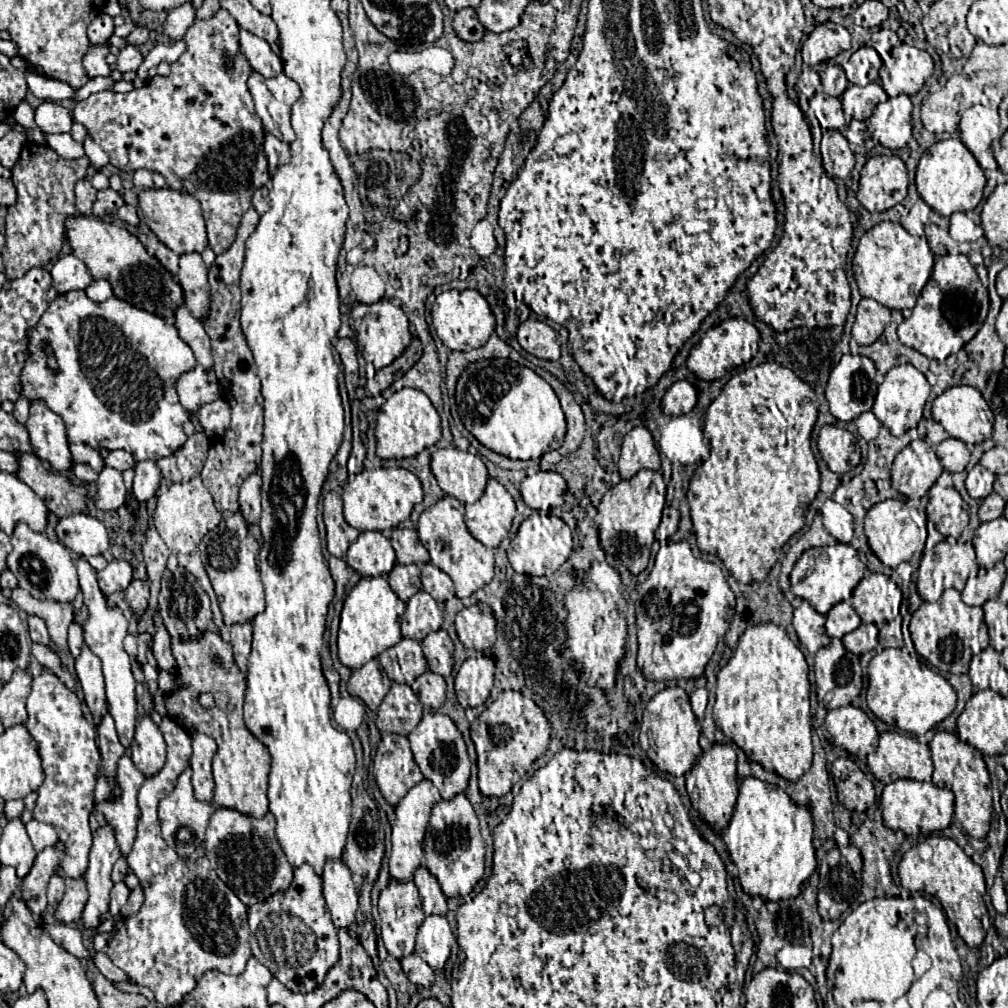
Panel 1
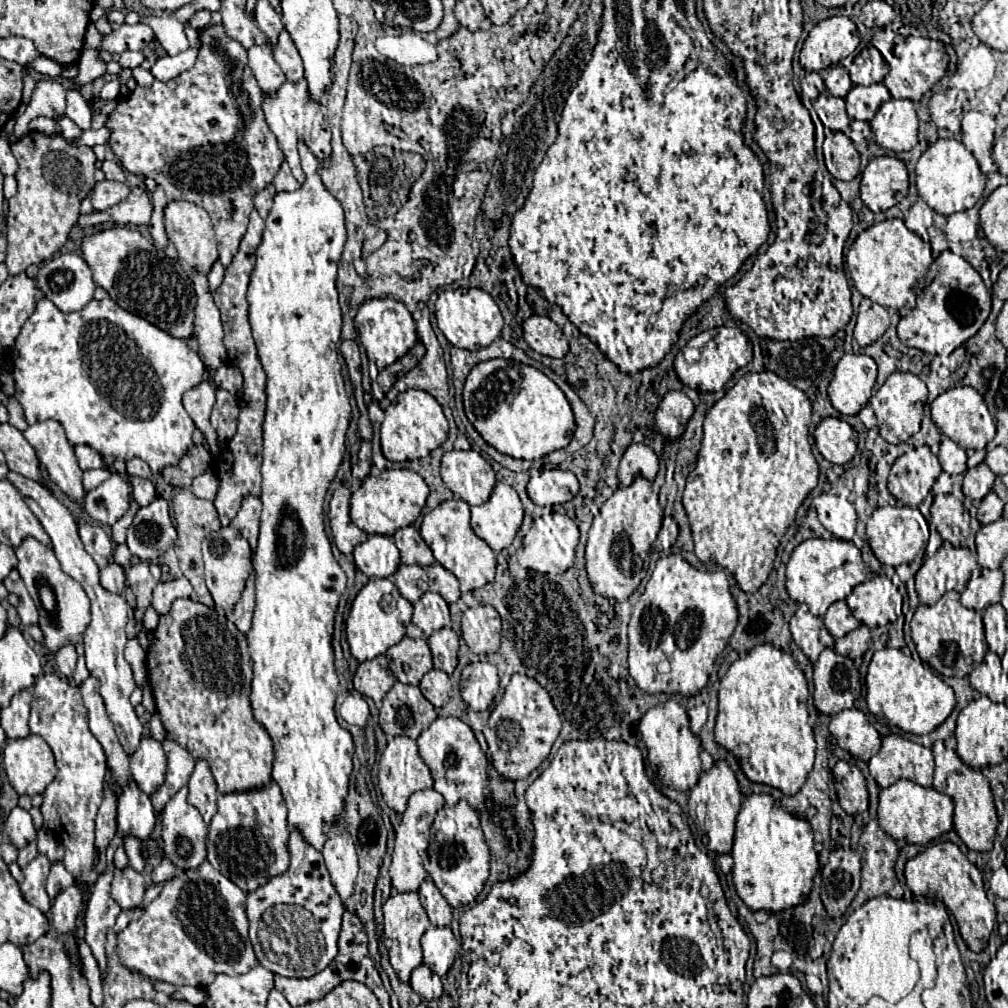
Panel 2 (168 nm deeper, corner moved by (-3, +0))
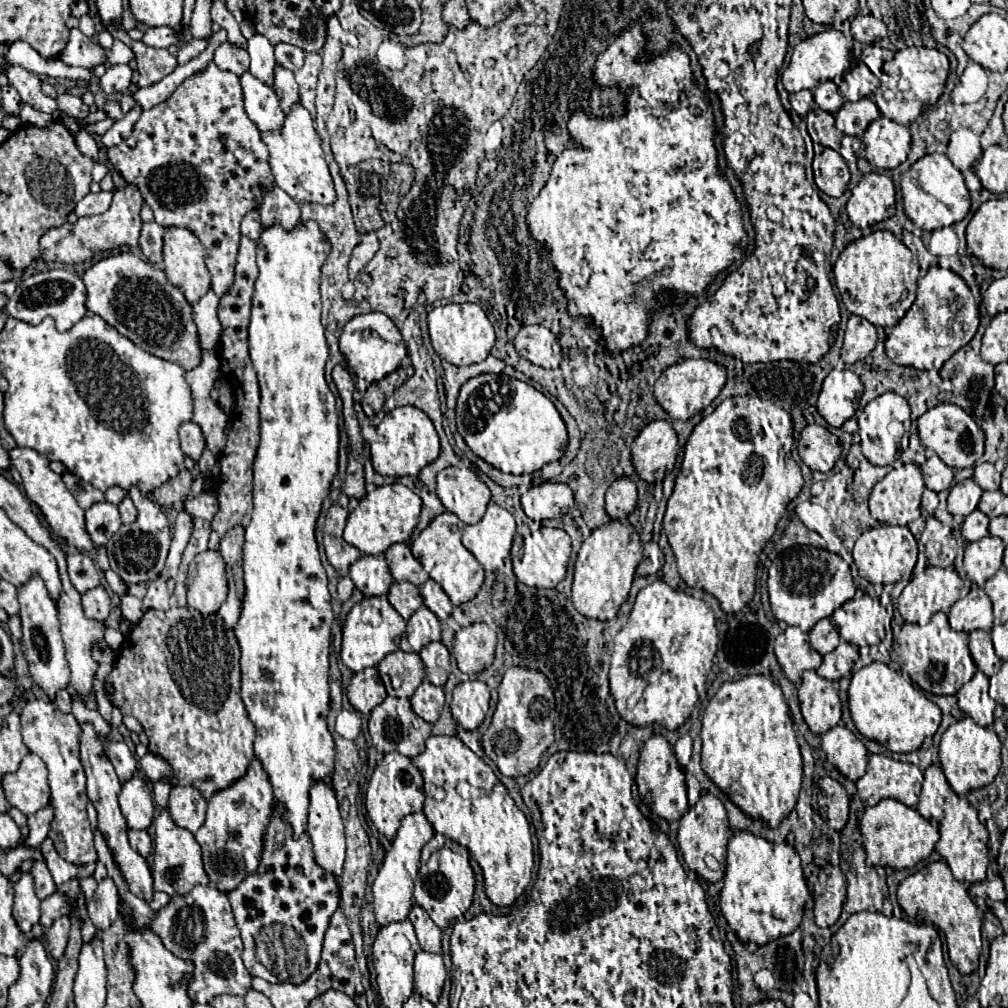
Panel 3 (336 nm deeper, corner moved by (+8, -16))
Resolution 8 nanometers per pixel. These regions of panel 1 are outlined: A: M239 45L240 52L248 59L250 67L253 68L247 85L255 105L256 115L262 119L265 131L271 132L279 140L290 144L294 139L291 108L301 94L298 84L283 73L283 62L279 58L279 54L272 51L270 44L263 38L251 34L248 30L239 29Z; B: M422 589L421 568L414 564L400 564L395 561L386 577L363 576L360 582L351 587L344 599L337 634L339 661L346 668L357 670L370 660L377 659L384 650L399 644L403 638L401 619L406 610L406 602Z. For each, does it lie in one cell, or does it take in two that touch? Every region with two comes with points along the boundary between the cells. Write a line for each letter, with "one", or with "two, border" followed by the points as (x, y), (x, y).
A: two, border (253, 71), (259, 71), (267, 77), (282, 73)
B: two, border (385, 577), (389, 587), (405, 603)

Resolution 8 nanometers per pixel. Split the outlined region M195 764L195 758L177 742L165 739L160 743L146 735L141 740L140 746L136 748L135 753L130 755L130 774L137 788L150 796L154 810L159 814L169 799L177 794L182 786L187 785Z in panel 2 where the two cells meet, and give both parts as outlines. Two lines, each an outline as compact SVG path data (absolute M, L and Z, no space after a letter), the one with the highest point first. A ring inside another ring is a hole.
M145 736L130 755L130 774L132 781L143 793L150 796L163 785L166 778L167 755L162 743Z
M165 739L162 745L167 755L166 778L163 785L150 797L154 810L158 814L169 799L177 794L182 786L187 785L196 764L195 758L177 742Z

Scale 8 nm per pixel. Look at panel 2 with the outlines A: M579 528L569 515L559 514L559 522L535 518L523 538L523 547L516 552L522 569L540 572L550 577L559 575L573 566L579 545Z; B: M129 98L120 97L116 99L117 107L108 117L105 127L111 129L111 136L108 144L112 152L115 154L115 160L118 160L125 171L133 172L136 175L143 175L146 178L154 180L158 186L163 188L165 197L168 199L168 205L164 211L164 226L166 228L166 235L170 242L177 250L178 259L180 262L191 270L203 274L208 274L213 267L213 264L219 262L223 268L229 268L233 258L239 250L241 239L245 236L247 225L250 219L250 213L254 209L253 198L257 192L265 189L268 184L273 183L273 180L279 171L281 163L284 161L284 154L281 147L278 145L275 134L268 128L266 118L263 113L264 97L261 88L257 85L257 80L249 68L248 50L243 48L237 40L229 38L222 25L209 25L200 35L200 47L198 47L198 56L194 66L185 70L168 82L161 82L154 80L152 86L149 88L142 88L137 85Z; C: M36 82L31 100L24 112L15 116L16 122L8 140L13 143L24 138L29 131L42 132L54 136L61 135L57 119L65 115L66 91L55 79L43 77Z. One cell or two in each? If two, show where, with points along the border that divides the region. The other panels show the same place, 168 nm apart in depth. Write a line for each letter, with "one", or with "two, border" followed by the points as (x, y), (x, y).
A: one
B: two, border (168, 201), (184, 199), (199, 205), (206, 211), (215, 235), (218, 258)
C: two, border (55, 121), (51, 117), (39, 115), (28, 123), (27, 127), (30, 130)

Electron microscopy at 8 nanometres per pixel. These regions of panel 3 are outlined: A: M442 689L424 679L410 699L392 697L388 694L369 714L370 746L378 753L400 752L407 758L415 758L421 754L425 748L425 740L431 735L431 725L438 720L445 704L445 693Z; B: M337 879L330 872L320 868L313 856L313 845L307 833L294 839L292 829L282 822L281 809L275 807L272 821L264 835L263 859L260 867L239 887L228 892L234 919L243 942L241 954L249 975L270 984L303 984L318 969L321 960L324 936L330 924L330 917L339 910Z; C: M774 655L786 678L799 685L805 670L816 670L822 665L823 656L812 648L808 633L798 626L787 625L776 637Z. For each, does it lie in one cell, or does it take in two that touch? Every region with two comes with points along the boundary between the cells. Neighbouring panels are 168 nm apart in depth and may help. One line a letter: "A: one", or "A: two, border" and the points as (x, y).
A: two, border (409, 699), (411, 709), (430, 725)
B: one
C: one

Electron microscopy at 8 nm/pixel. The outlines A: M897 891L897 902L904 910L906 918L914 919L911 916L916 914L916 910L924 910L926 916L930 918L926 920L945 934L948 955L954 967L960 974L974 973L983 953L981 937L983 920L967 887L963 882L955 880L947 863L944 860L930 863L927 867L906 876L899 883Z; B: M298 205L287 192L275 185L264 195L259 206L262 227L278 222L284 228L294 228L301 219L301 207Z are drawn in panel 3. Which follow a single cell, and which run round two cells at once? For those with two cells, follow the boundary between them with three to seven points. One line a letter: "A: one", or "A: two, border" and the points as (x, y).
A: one
B: one

